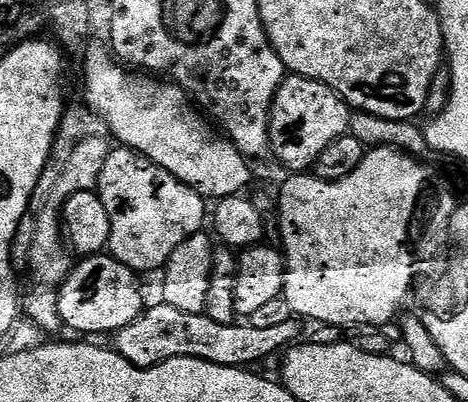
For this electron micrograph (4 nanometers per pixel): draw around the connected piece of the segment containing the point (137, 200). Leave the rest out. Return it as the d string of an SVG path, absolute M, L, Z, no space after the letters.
M116 147L109 152L98 192L110 215L107 252L140 275L151 269L163 270L178 243L206 225L205 198L135 149Z

